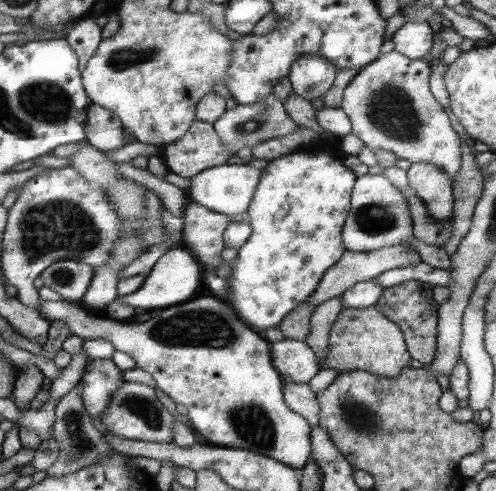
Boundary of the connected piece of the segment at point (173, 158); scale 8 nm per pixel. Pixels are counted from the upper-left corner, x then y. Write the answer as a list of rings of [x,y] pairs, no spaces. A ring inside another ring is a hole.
[[[201,120],[194,121],[180,140],[165,145],[161,154],[169,170],[184,178],[220,166],[230,157],[213,125]]]

